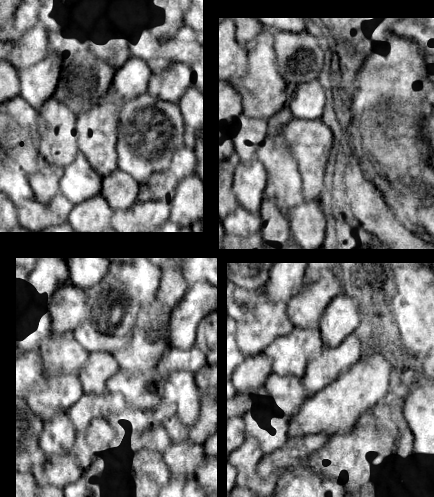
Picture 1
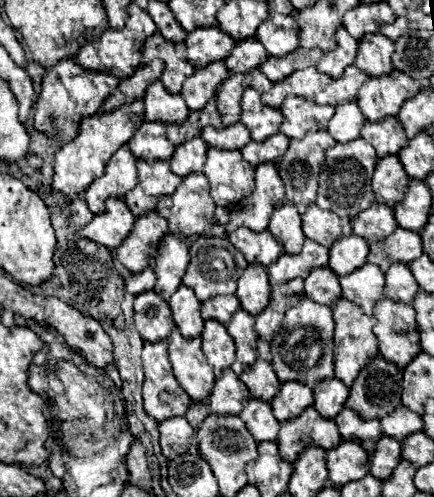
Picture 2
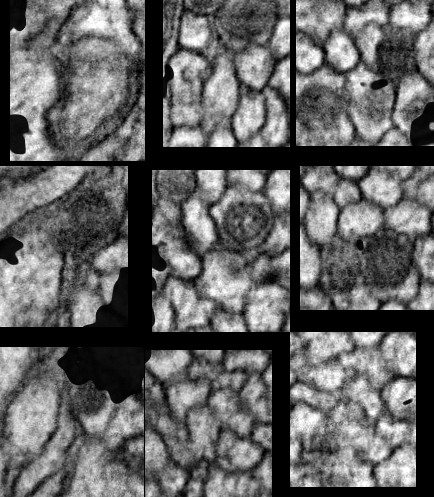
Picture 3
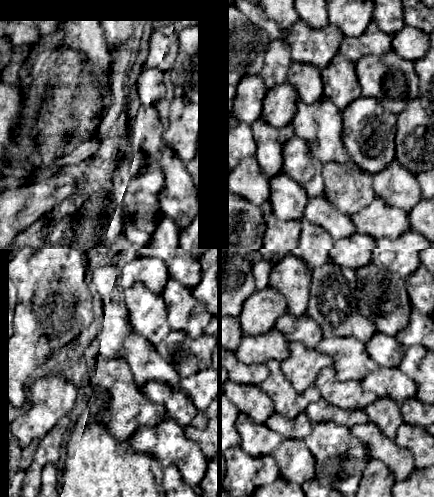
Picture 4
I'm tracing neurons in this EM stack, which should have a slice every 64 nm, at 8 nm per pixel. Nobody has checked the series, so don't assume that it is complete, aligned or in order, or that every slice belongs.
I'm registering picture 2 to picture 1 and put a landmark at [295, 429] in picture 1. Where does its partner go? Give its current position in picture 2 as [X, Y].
[136, 105]

